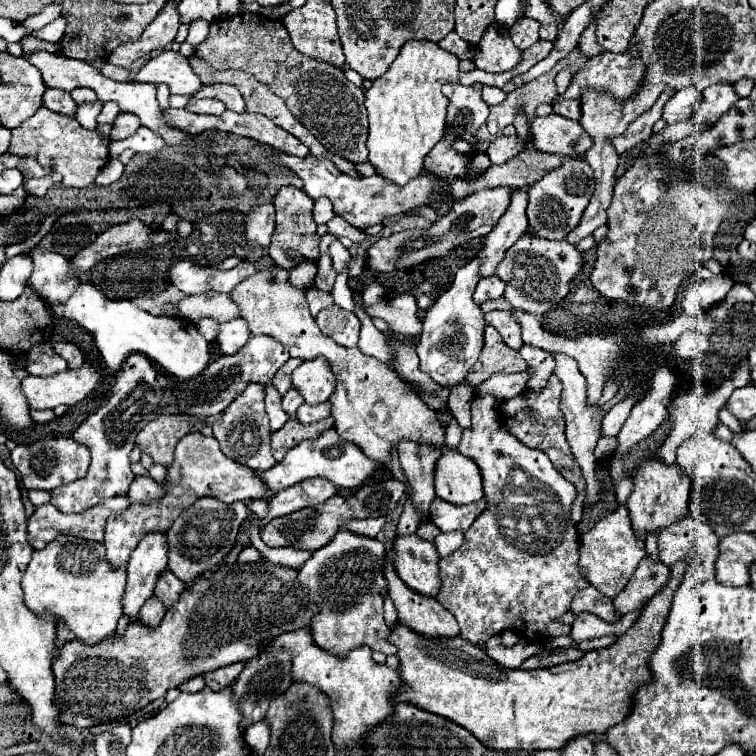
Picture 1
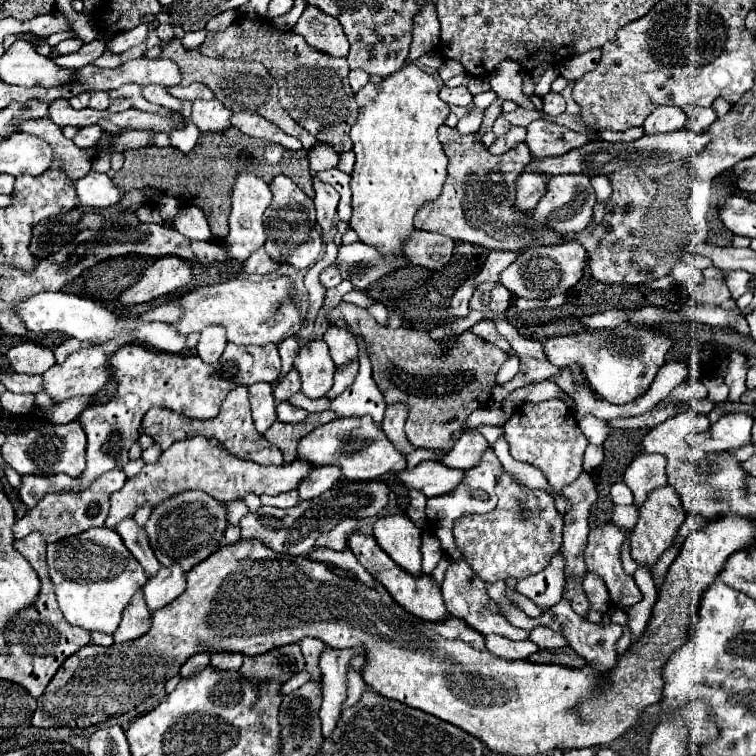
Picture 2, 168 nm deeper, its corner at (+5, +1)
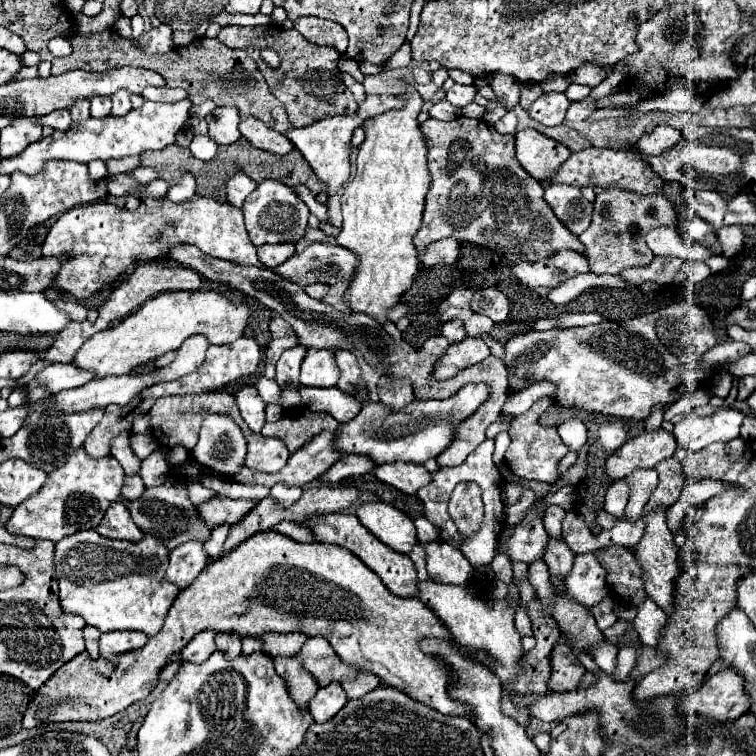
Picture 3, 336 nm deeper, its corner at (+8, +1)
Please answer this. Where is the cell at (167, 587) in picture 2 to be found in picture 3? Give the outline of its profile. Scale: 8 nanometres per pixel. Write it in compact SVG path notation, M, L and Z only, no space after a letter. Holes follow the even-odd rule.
M187 542L169 554L169 566L165 580L175 584L179 590L193 584L207 564L207 552L201 542Z

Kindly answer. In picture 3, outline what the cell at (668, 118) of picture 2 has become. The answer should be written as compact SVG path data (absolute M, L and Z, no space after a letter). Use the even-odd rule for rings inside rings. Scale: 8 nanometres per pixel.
M655 126L653 132L645 132L639 140L637 140L637 148L643 154L661 154L665 150L669 150L671 146L675 146L681 138L681 132L673 126Z

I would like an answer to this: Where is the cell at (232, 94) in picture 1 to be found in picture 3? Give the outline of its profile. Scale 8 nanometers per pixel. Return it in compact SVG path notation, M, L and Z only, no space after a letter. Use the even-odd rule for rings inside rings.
M145 88L143 92L145 100L155 100L155 102L177 102L177 100L189 100L189 92L183 92L181 88Z

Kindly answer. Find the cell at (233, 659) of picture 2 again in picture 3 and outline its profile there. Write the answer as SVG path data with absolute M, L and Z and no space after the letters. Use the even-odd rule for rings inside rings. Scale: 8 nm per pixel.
M217 634L215 644L217 650L221 650L227 656L227 660L233 660L241 654L241 640L235 634Z

